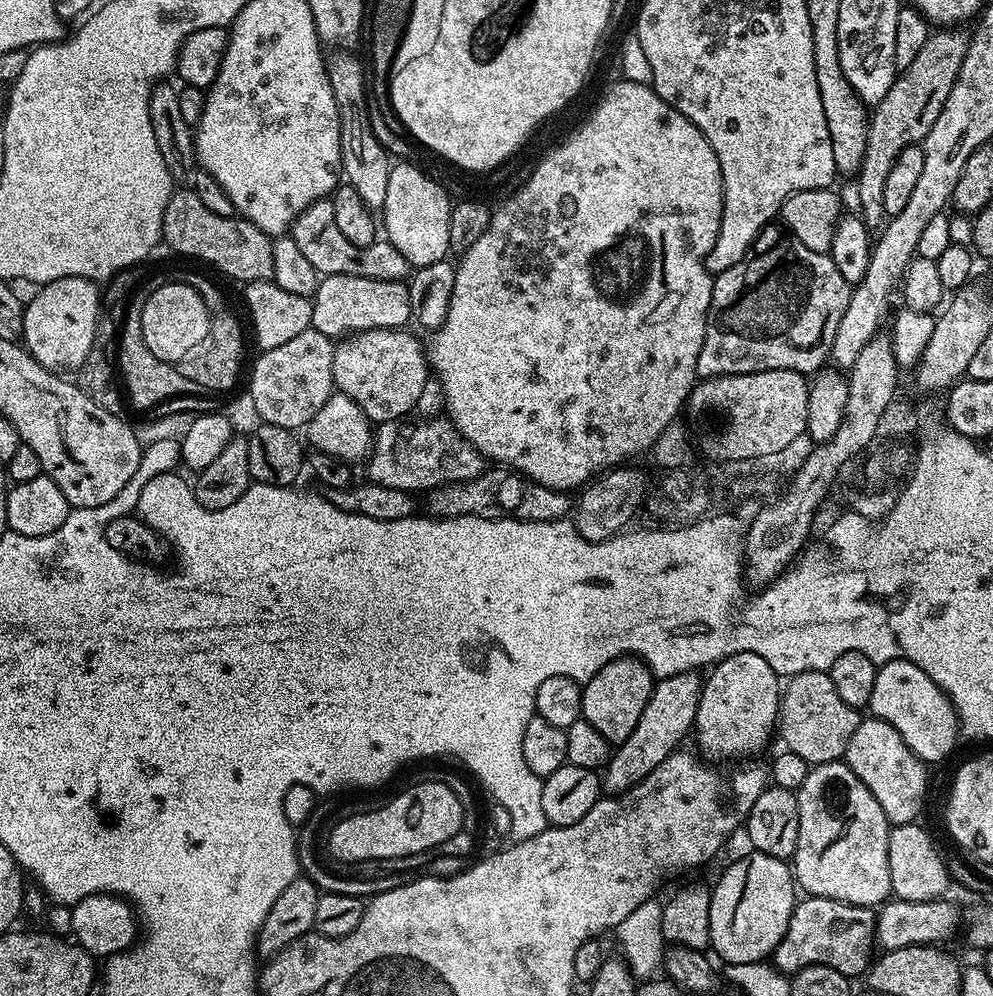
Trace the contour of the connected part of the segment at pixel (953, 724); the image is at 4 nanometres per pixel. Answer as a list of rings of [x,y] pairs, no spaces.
[[[891,660],[879,665],[868,708],[875,719],[890,722],[890,726],[902,734],[902,742],[906,742],[906,746],[928,766],[946,759],[956,748],[956,736],[961,735],[956,707],[938,682],[934,682],[926,670],[914,666],[914,662]]]

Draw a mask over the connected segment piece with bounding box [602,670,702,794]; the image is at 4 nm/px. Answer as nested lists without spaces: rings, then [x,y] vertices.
[[[696,670],[665,676],[653,683],[646,710],[642,710],[642,718],[638,718],[638,726],[634,726],[630,738],[615,745],[609,755],[602,772],[602,788],[605,793],[629,792],[635,784],[642,782],[642,778],[646,778],[646,774],[650,774],[650,770],[666,762],[668,755],[677,751],[687,736],[689,739],[698,714],[701,687],[702,676]]]

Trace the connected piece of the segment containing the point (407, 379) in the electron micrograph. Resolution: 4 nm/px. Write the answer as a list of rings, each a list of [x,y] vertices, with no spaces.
[[[371,328],[365,332],[349,334],[334,347],[334,388],[339,395],[348,396],[369,420],[384,424],[387,420],[398,420],[409,415],[408,411],[424,396],[424,387],[430,380],[430,365],[425,345],[408,330],[398,328]]]

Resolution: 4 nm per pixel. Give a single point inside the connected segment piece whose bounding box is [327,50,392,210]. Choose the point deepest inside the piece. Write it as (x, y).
(364, 162)

